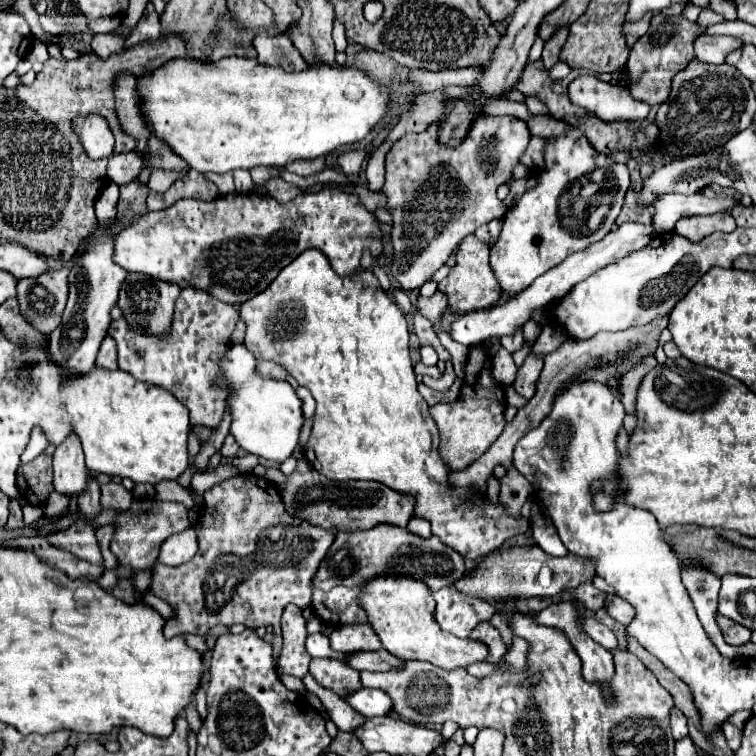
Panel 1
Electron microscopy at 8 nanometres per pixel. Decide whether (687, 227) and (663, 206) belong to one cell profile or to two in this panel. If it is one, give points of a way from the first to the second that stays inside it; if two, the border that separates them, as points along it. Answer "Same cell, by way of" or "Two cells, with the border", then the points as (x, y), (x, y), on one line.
Two cells, with the border (673, 232), (676, 223), (682, 217), (691, 217), (694, 215), (713, 215), (716, 213), (730, 211)

